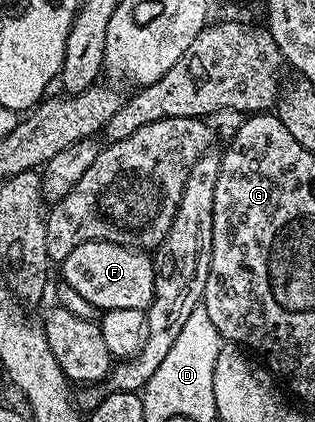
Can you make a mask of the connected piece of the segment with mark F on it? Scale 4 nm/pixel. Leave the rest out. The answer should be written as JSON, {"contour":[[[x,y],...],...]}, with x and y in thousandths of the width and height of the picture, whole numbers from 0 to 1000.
{"contour":[[[305,566],[276,571],[225,600],[187,626],[190,659],[238,694],[254,694],[289,713],[324,739],[359,732],[441,732],[460,737],[486,711],[492,685],[492,637],[486,616],[457,592],[432,585],[394,585],[352,571]]]}

